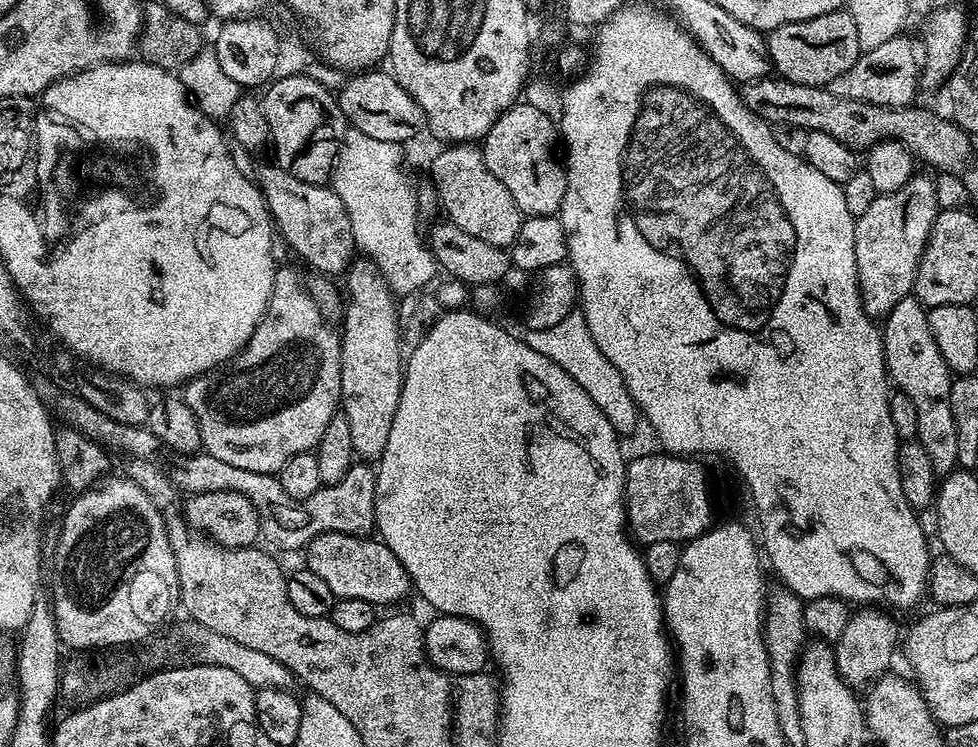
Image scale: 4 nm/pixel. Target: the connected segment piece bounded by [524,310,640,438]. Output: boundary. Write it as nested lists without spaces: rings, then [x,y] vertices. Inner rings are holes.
[[[575,310],[560,324],[544,331],[528,330],[524,341],[532,350],[537,350],[543,357],[550,358],[566,370],[586,390],[595,405],[606,414],[617,435],[627,438],[635,430],[638,422],[640,423],[640,414],[633,402],[633,396],[625,386],[625,380],[618,373],[617,367],[598,349],[589,327],[586,326],[583,313]]]

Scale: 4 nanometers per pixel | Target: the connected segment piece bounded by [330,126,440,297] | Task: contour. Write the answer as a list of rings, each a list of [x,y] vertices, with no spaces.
[[[347,127],[340,141],[339,152],[330,177],[330,187],[335,190],[346,208],[351,233],[354,234],[359,251],[371,260],[388,287],[399,297],[414,290],[427,289],[431,285],[430,282],[440,274],[440,267],[435,257],[425,243],[423,246],[417,232],[418,198],[406,180],[402,166],[402,152],[401,145],[380,142],[370,138],[368,134],[363,134],[357,128]]]

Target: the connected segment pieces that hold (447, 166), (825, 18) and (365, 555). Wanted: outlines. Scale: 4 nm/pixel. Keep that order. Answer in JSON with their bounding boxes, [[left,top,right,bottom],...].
[[432,143,522,249],[767,10,861,88],[306,532,413,606]]

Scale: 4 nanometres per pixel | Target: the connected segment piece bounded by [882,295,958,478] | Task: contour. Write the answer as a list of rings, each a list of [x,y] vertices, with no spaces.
[[[915,295],[902,298],[888,311],[882,320],[884,338],[884,363],[891,383],[904,391],[904,396],[916,407],[915,439],[926,446],[926,454],[930,454],[930,462],[934,462],[937,477],[944,478],[949,472],[958,468],[958,430],[954,426],[954,414],[950,414],[950,386],[954,374],[946,366],[946,358],[942,358],[942,350],[938,350],[938,342],[934,342],[934,330],[928,321],[929,309],[925,308]]]

